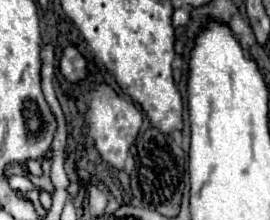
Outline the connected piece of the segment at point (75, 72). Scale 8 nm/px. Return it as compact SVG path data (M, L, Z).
M68 44L64 48L64 52L62 52L60 74L70 84L78 84L78 82L82 82L86 78L86 58L82 56L82 52L74 44Z

